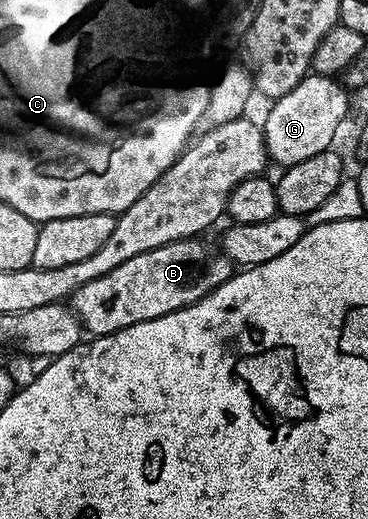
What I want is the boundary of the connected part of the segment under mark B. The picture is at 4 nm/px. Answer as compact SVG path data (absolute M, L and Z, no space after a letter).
M201 240L172 242L151 252L139 252L139 256L131 256L127 264L111 268L107 276L83 284L83 288L73 294L71 309L82 327L88 333L90 330L90 335L114 334L123 328L131 328L131 324L143 324L198 302L234 273L234 263L224 253L212 254Z

